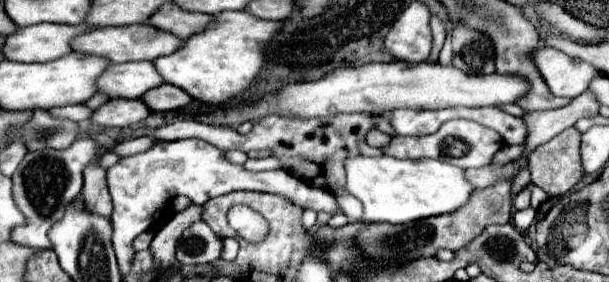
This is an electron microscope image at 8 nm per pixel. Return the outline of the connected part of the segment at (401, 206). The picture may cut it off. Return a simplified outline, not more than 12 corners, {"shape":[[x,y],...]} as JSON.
{"shape":[[348,158],[366,222],[456,212],[476,190],[442,160]]}

